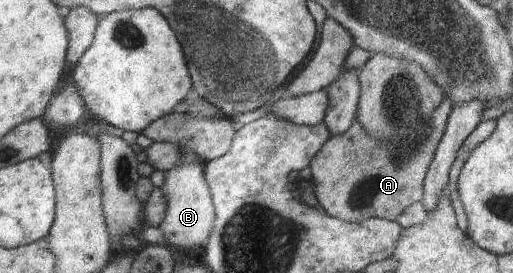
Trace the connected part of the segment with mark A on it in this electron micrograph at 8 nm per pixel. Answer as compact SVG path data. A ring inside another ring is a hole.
M444 95L441 105L433 112L431 131L419 139L379 140L368 136L357 120L345 133L330 137L309 164L318 205L329 215L346 222L361 223L369 218L395 221L406 208L423 197L425 174L442 138L452 105Z

